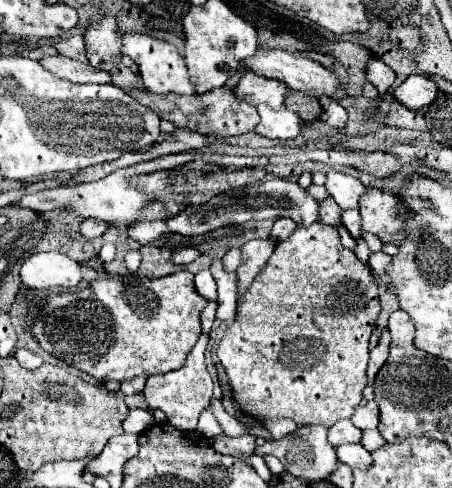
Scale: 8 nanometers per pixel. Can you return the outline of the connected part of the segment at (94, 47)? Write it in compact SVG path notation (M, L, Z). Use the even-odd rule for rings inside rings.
M100 16L98 22L86 30L84 40L88 46L88 60L94 68L112 72L116 62L126 64L132 72L138 68L128 56L120 54L120 32L116 28L116 18Z

